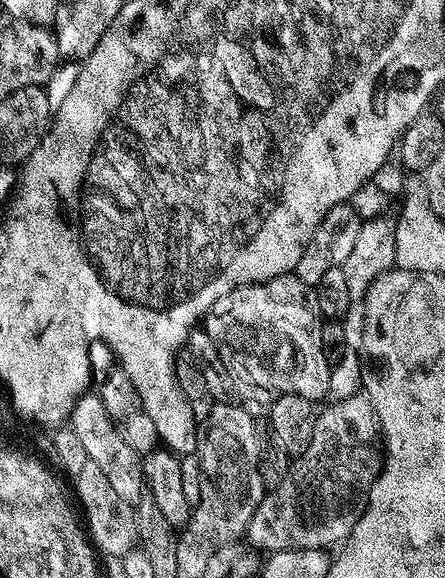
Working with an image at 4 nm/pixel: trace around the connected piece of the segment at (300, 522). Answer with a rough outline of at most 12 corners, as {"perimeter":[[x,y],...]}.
{"perimeter":[[365,393],[312,444],[244,535],[255,551],[349,539],[384,461]]}

